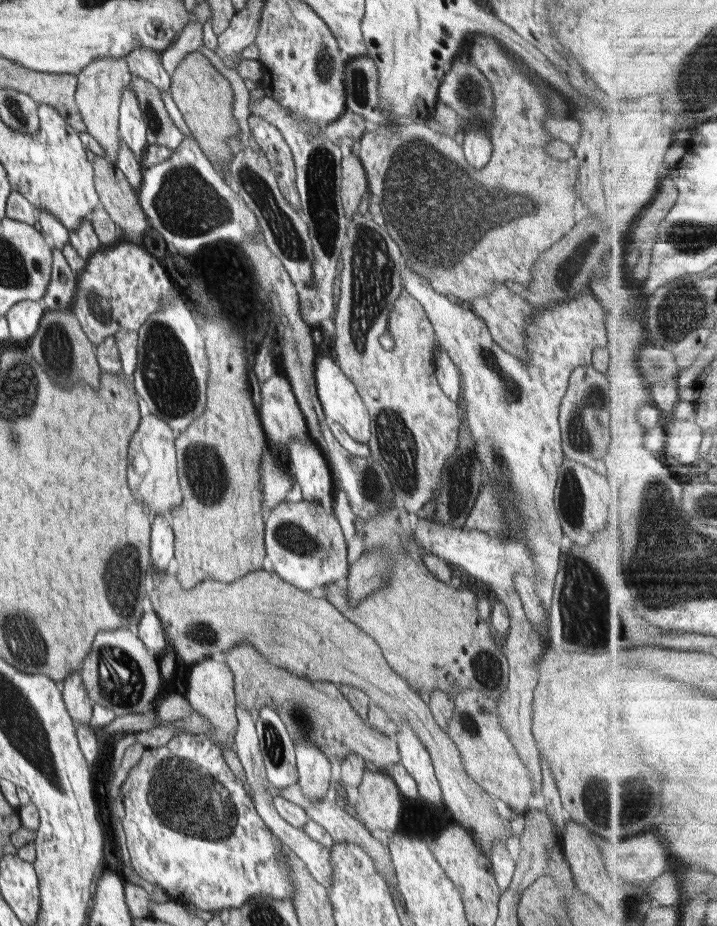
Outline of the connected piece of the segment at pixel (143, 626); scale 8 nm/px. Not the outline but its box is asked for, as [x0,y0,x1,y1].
[136,604,170,658]

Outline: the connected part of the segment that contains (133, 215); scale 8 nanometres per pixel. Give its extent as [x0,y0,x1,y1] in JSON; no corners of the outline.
[87,149,150,246]

